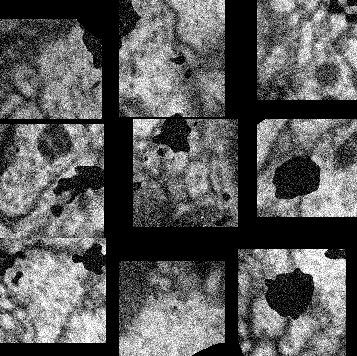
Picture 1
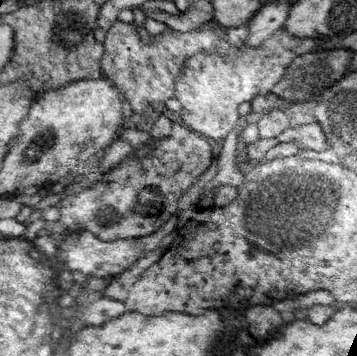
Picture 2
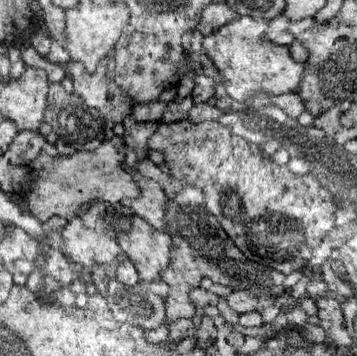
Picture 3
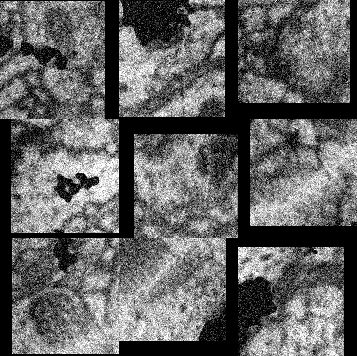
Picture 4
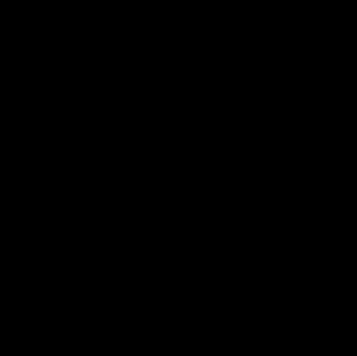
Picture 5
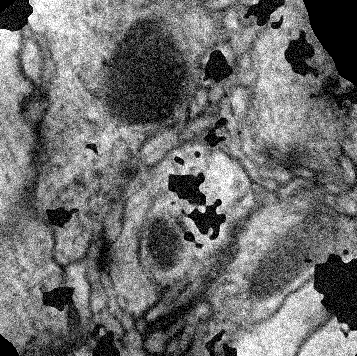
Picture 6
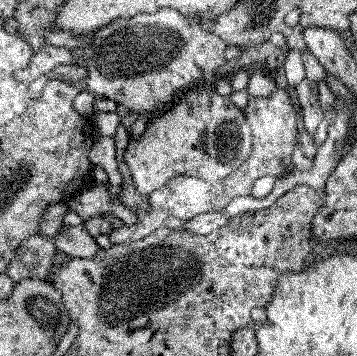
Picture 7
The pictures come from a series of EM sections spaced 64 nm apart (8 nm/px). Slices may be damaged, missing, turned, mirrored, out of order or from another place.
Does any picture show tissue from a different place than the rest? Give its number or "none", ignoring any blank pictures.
3

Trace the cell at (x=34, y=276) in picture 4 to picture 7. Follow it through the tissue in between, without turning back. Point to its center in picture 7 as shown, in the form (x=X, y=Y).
(x=33, y=260)

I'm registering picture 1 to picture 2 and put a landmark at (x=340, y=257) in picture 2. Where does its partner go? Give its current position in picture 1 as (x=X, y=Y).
(x=166, y=325)

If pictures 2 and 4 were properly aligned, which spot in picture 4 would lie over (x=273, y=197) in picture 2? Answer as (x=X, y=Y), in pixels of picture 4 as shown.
(x=137, y=257)

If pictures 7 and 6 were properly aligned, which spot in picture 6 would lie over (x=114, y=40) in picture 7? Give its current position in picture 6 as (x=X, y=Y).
(x=316, y=248)

